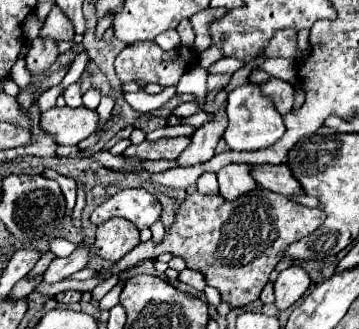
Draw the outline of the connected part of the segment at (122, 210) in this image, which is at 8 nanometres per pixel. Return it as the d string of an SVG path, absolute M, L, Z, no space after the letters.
M144 188L122 190L118 194L114 194L110 200L106 200L104 204L100 204L100 208L96 208L92 212L90 220L94 224L102 224L114 216L132 220L136 224L136 228L142 230L142 228L150 228L154 222L160 220L162 206L156 200L156 196Z

